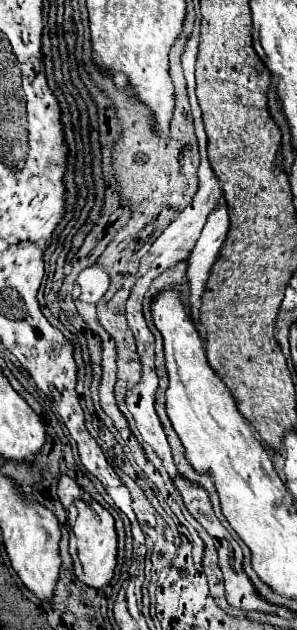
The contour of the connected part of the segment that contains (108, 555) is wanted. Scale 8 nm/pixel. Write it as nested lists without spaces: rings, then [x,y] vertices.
[[[68,475],[60,477],[58,497],[66,511],[70,509],[70,505],[74,505],[78,509],[78,517],[72,525],[72,539],[70,539],[70,555],[74,561],[76,577],[94,589],[108,585],[110,579],[114,577],[116,553],[118,553],[118,535],[116,535],[116,527],[114,527],[114,517]]]

